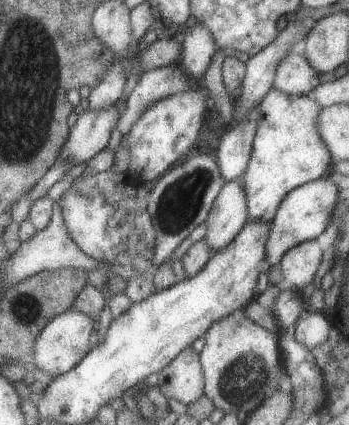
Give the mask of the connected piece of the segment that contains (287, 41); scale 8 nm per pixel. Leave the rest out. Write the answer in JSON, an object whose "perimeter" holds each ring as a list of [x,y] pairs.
{"perimeter":[[[308,19],[288,21],[285,28],[277,32],[274,40],[264,46],[258,54],[249,57],[245,64],[245,75],[242,79],[240,95],[234,107],[234,121],[238,122],[242,117],[247,115],[247,112],[256,103],[260,102],[261,98],[272,88],[271,84],[277,69],[278,63],[291,52],[291,48],[300,41],[304,41],[308,34],[311,22]]]}

